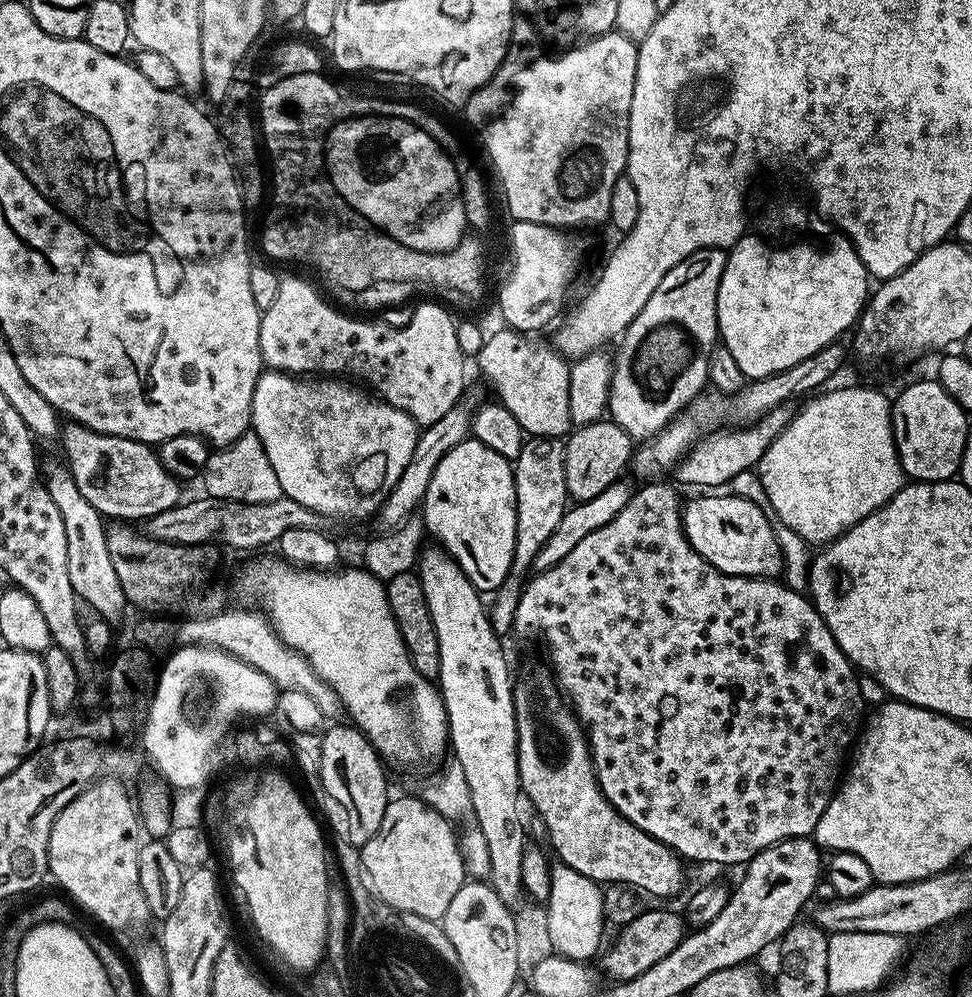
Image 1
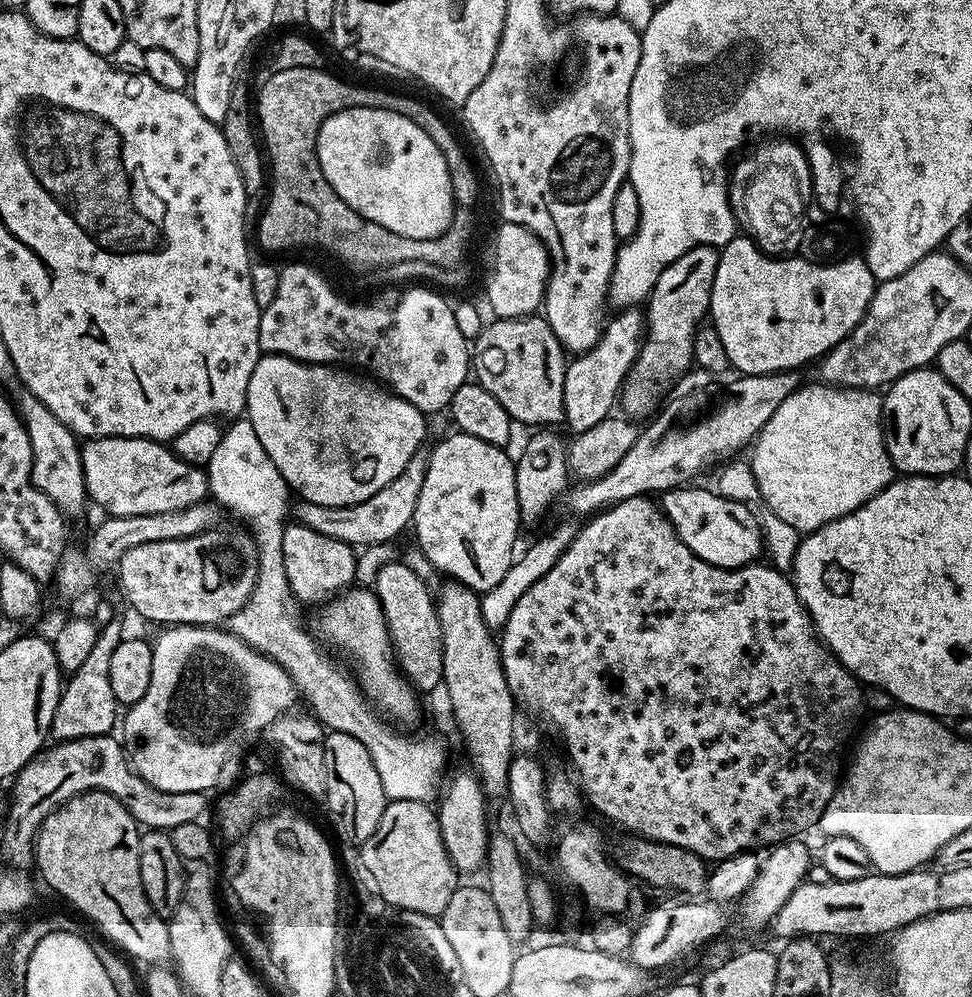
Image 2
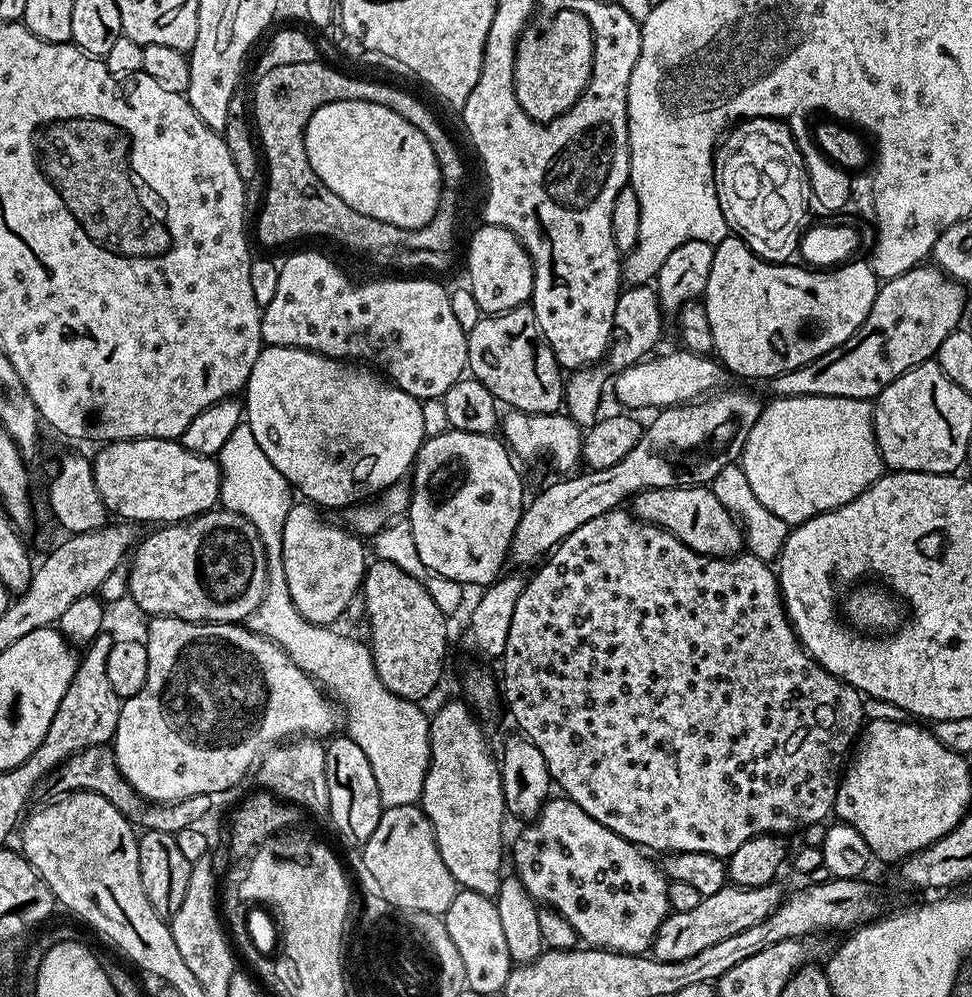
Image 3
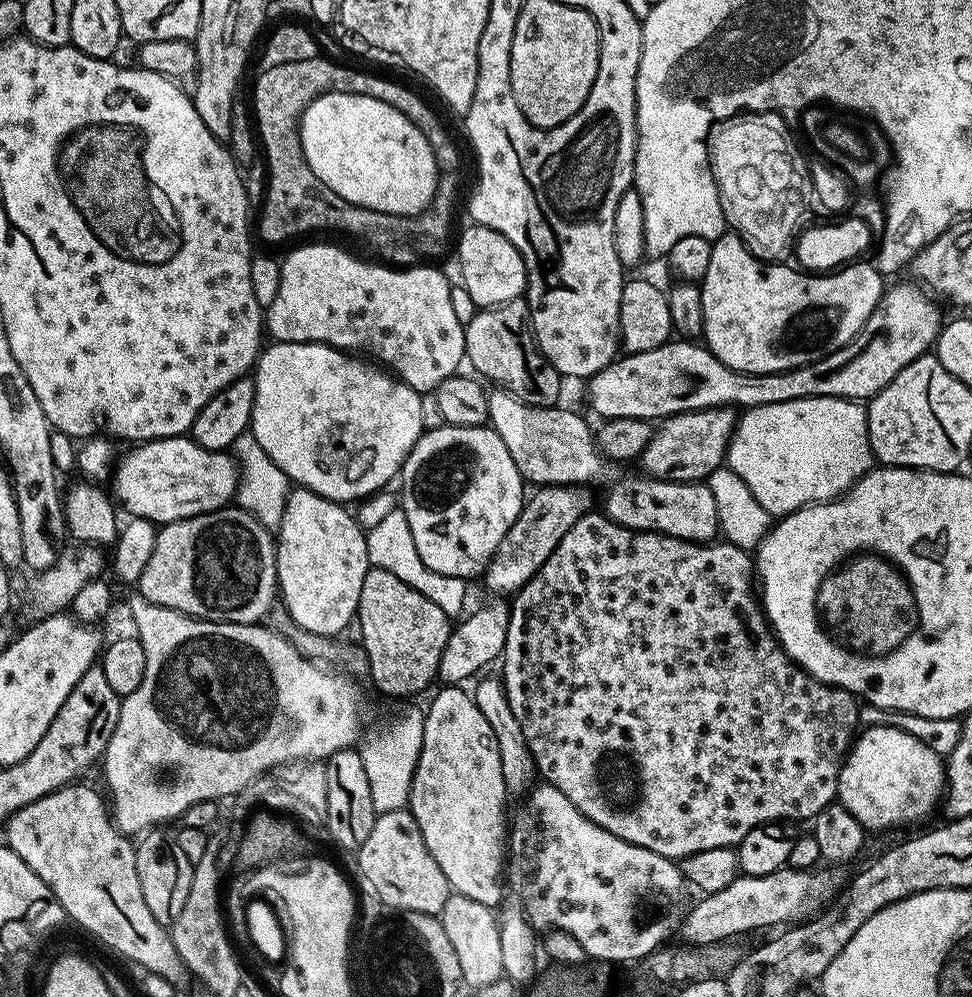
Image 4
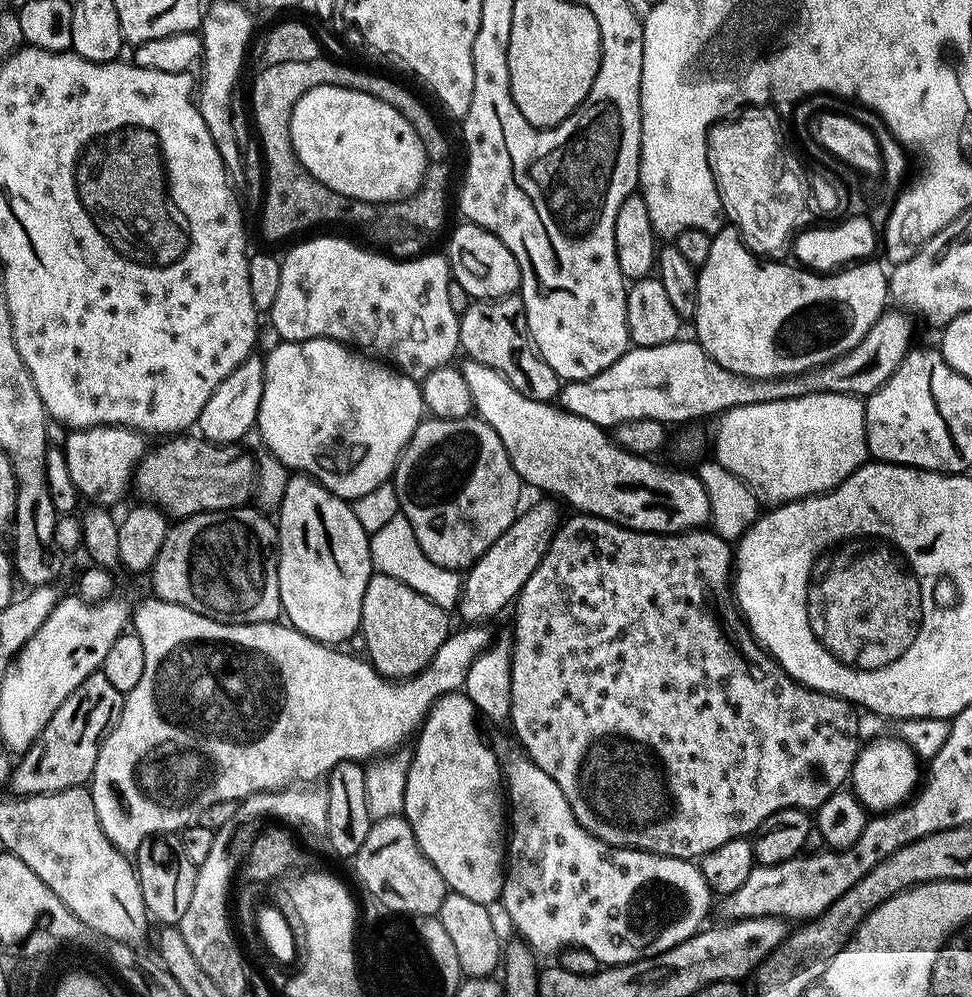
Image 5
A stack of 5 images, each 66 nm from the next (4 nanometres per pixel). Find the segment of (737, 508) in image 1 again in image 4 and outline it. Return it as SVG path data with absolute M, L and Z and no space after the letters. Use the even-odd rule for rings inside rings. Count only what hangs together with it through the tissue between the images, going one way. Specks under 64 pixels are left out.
M639 475L622 477L604 500L603 511L615 524L632 528L635 532L661 532L679 540L712 542L717 539L720 531L718 510L714 507L714 494L710 494L707 483L687 484Z

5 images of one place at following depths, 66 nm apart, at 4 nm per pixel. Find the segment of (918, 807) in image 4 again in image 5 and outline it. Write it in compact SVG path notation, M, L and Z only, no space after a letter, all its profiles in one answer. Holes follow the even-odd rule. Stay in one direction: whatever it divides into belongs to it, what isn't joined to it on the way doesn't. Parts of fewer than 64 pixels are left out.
M881 738L867 741L856 755L850 777L850 790L869 813L891 812L908 803L922 780L922 764L909 744L900 740Z

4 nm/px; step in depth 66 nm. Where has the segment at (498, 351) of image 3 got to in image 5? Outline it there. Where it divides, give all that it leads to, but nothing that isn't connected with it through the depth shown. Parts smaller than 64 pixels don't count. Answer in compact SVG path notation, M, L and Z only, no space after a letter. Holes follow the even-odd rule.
M519 295L501 296L499 300L476 300L469 303L468 309L459 317L460 347L467 359L478 362L482 366L490 366L490 370L498 370L498 374L502 374L506 382L514 386L514 390L526 394L526 398L552 402L559 397L562 387L561 378L558 374L554 374L554 370L550 370L550 366L546 366L546 362L538 354L536 343L532 340L530 330L526 326L526 310Z

